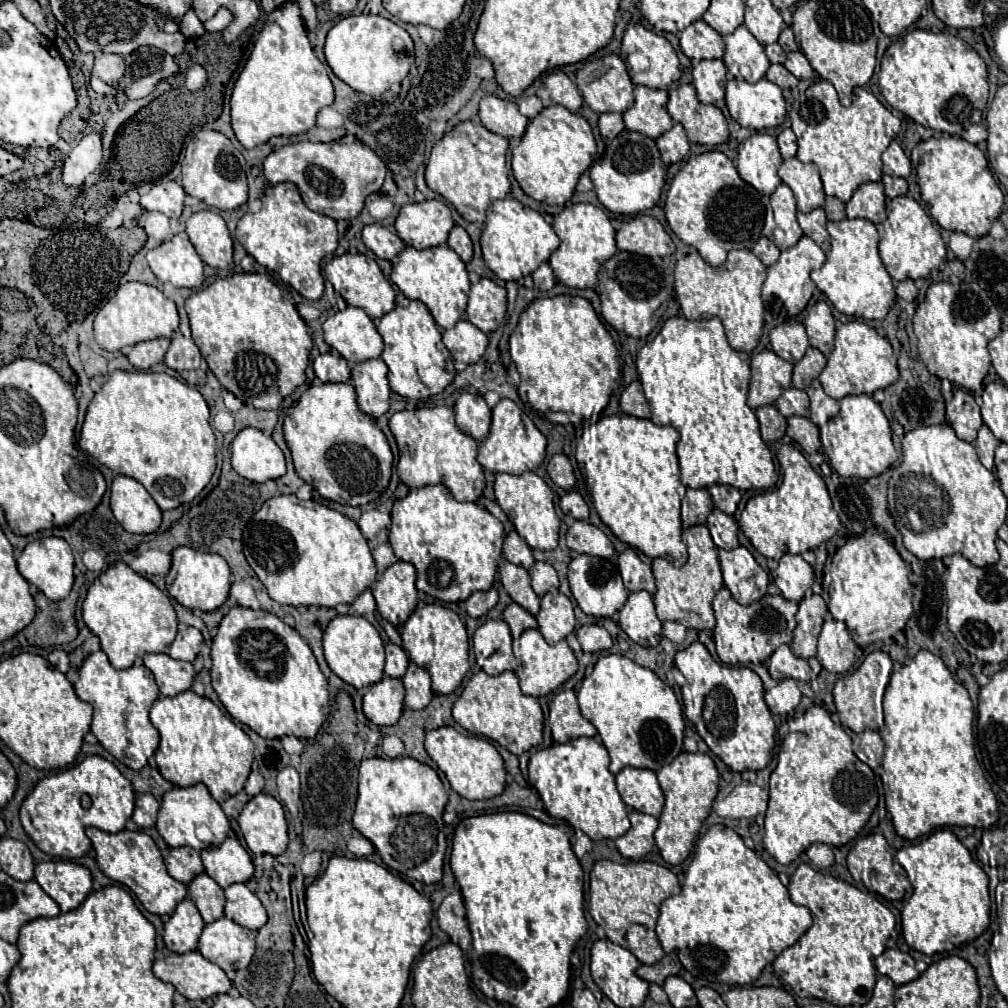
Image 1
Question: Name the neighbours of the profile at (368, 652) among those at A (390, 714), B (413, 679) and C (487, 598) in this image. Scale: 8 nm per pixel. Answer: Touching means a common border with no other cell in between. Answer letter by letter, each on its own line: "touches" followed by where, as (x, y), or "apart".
A: touches (373, 683)
B: apart
C: apart

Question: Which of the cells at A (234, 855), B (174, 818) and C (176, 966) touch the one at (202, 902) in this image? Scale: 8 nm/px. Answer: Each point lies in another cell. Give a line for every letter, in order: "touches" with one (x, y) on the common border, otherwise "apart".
A: touches (214, 879)
B: apart
C: apart

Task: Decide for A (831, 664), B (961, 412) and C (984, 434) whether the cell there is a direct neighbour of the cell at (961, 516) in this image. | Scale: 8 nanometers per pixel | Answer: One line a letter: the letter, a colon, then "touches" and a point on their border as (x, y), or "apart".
A: apart
B: touches (957, 434)
C: touches (979, 459)

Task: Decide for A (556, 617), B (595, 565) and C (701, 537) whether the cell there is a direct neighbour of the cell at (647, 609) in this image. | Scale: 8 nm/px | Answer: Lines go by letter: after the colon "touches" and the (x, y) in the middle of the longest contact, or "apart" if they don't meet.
A: apart
B: touches (623, 605)
C: touches (655, 610)

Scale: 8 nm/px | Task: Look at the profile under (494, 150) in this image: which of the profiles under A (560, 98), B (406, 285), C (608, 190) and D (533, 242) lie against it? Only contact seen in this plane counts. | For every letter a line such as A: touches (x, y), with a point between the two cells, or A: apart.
A: apart
B: apart
C: apart
D: touches (490, 205)

